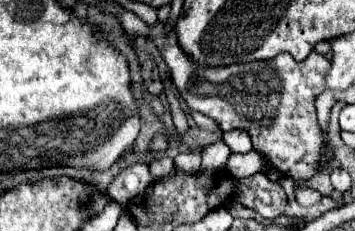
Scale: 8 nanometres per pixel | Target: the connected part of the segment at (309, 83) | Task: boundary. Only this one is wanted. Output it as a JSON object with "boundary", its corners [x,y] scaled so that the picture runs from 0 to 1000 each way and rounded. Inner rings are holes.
{"boundary":[[[456,95],[428,104],[428,121],[423,173],[456,225],[485,355],[530,468],[597,511],[631,571],[659,554],[699,571],[715,649],[755,701],[755,736],[777,727],[794,762],[823,779],[868,779],[885,762],[913,632],[885,459],[890,416],[913,398],[913,320],[930,303],[930,260],[913,234],[873,225],[856,268],[834,268],[800,225],[766,260],[575,294],[546,277],[507,216],[490,130],[462,156]],[[569,372],[586,372],[580,407],[569,407]]]}

